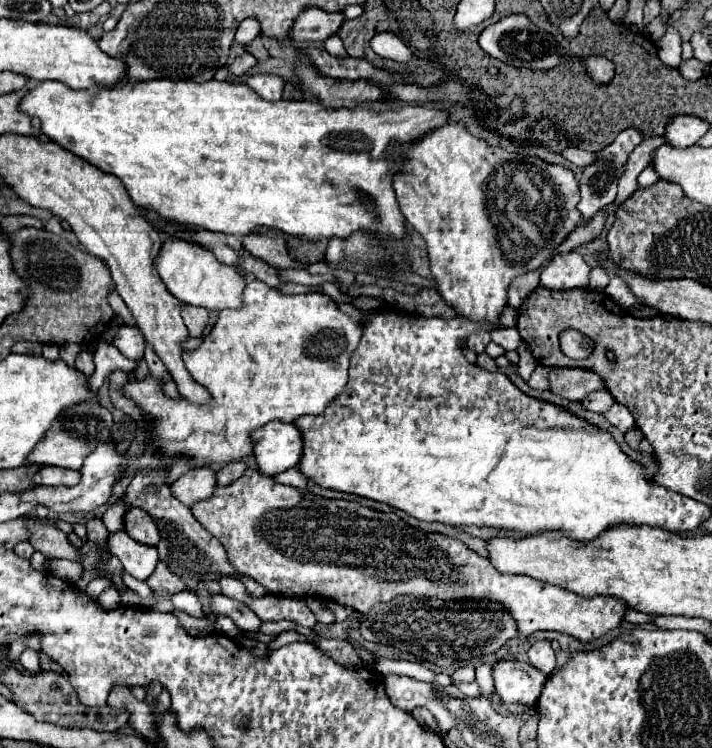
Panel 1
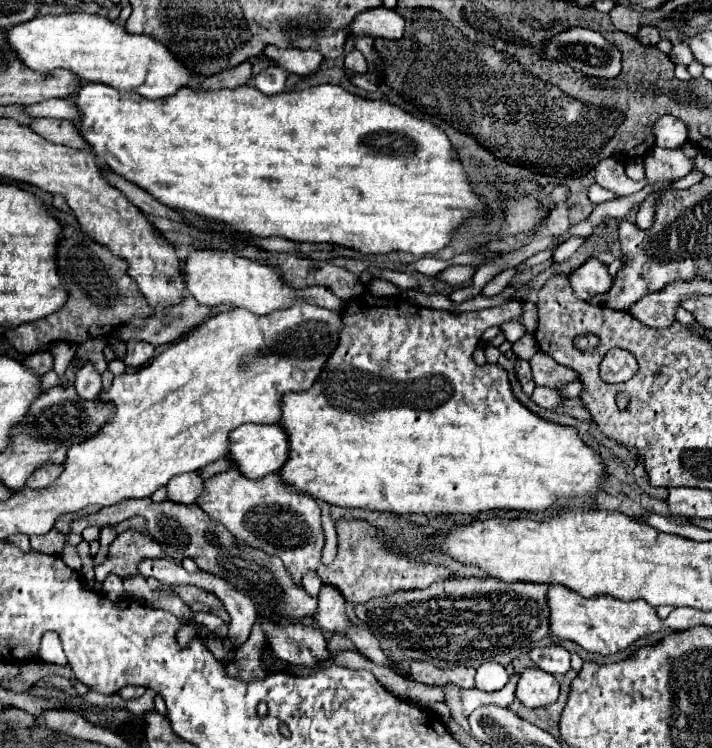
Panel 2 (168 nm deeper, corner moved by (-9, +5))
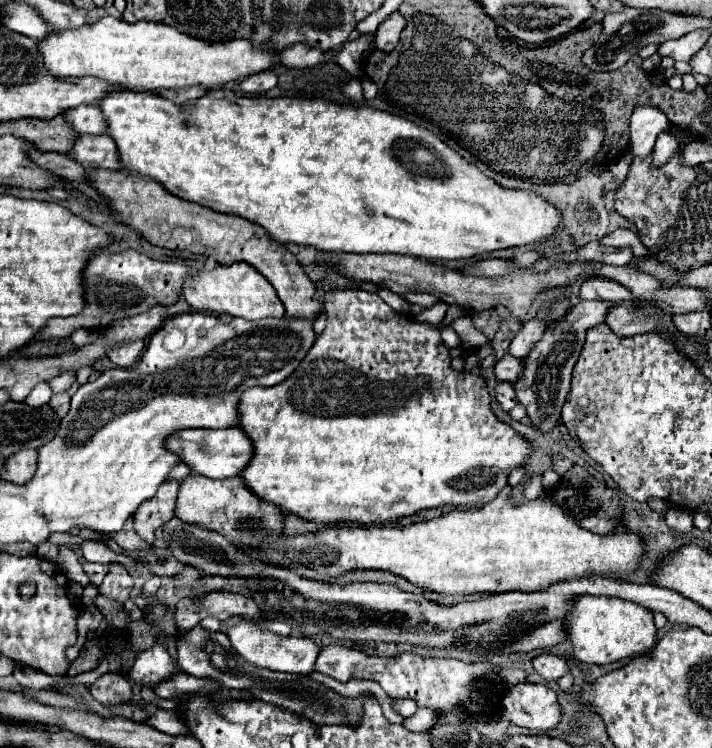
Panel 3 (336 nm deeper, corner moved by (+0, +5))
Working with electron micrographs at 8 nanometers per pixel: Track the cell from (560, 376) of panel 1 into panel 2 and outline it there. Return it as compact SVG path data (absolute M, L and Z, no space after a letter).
M536 352L530 360L530 366L532 366L532 378L534 378L536 386L554 388L558 384L568 384L578 378L578 374L574 370L556 364L556 360L552 360L552 356L548 356L544 352Z

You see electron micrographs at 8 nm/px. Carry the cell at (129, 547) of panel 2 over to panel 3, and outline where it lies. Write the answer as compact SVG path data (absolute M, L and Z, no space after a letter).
M118 562L109 564L109 572L103 580L103 584L99 586L99 592L115 602L125 602L129 600L133 590L133 576L129 574L126 568Z

